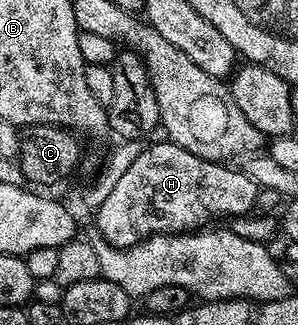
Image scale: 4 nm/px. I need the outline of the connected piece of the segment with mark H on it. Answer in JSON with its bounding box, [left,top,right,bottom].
[94,142,255,250]

